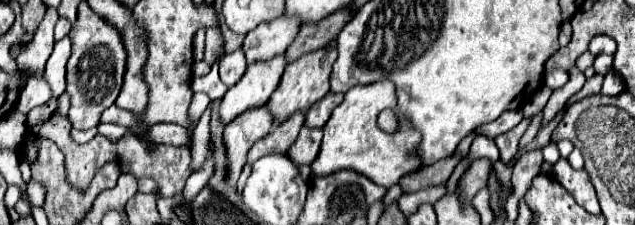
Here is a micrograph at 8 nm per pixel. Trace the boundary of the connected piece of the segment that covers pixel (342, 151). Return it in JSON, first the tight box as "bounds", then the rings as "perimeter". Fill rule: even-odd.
{"bounds":[312,81,424,189],"perimeter":[[[392,81],[356,85],[344,95],[344,101],[334,109],[332,117],[324,125],[322,149],[318,153],[318,161],[314,161],[312,165],[312,171],[314,171],[314,177],[318,175],[324,177],[340,169],[352,169],[370,177],[376,185],[390,189],[404,175],[424,167],[418,155],[420,141],[422,141],[420,131],[412,127],[410,119],[402,111],[396,109],[396,91]],[[384,109],[392,109],[400,121],[400,131],[394,135],[384,133],[376,123],[378,113]]]}

